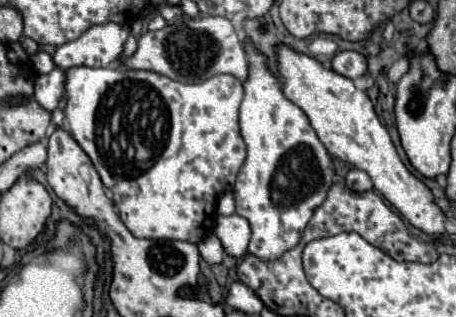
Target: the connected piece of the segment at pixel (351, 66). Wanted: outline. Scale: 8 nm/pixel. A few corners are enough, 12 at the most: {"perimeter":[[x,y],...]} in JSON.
{"perimeter":[[340,51],[332,69],[344,77],[366,75],[368,61],[358,51]]}

